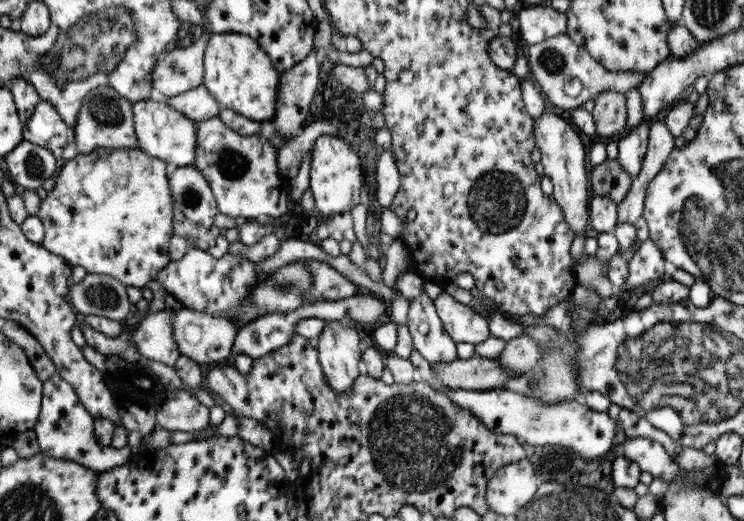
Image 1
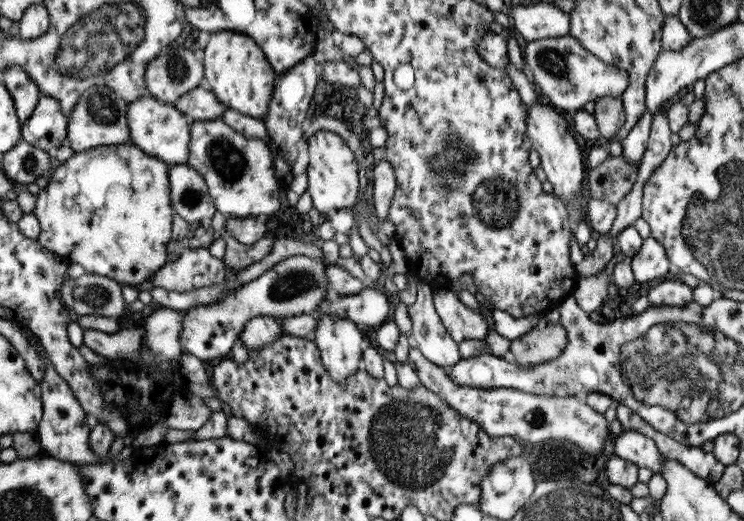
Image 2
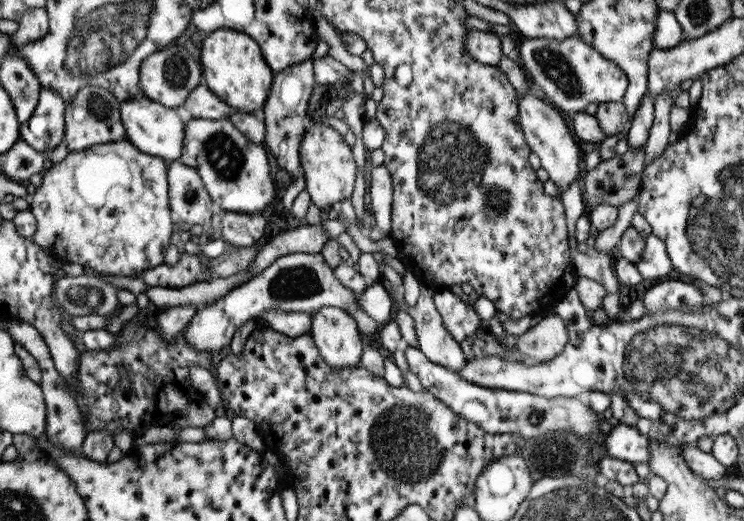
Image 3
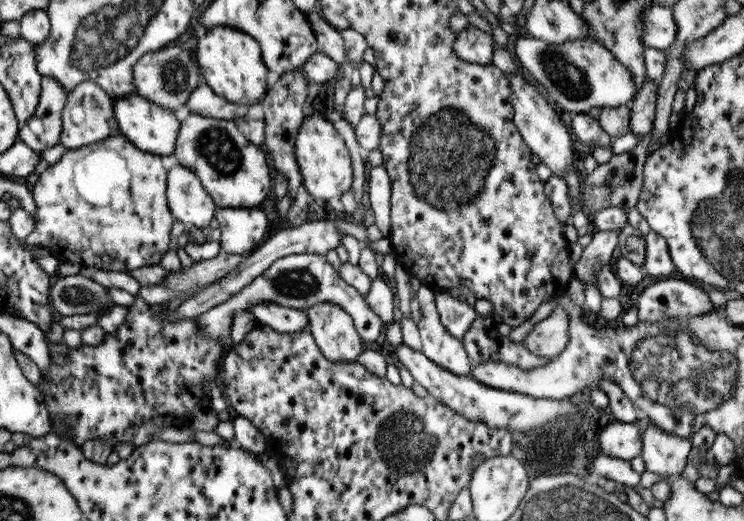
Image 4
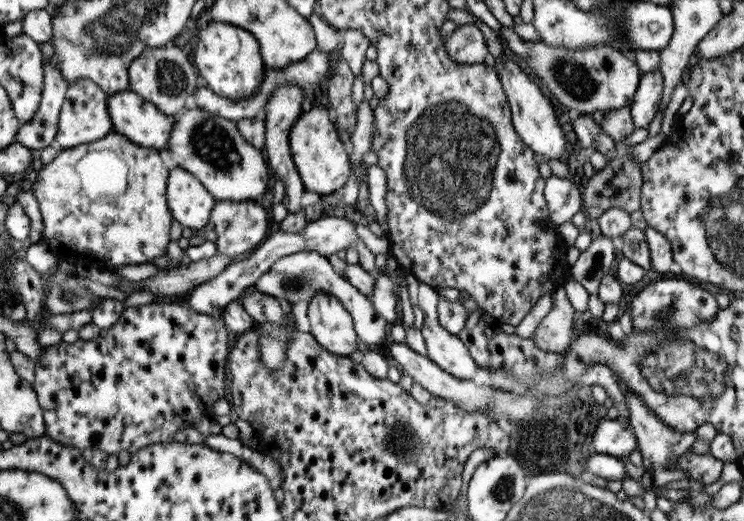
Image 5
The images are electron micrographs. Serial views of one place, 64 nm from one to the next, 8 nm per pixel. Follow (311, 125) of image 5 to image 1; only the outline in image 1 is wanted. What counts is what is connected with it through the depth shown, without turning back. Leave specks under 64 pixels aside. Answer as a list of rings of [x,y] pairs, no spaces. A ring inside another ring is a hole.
[[[317,136],[315,143],[308,151],[311,153],[309,162],[309,190],[311,190],[315,211],[325,217],[332,217],[335,214],[343,214],[349,212],[352,208],[357,206],[359,202],[359,192],[363,186],[364,173],[364,157],[357,151],[357,149],[339,138],[333,136]]]

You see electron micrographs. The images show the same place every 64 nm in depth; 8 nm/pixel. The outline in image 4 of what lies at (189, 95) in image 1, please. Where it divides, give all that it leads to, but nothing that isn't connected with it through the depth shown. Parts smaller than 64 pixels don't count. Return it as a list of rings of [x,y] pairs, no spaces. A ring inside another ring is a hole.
[[[202,82],[197,86],[186,101],[189,113],[201,114],[219,120],[233,120],[247,113],[247,105],[233,105],[217,97],[207,85]]]

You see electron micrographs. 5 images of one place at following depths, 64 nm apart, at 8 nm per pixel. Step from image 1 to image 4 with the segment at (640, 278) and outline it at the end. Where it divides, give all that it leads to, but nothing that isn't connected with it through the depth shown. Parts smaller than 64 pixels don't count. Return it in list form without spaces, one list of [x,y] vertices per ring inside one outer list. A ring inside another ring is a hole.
[[[649,231],[644,236],[644,244],[645,259],[643,259],[643,264],[640,266],[642,272],[647,276],[666,278],[674,269],[674,266],[665,240],[661,236],[655,235],[655,232]]]

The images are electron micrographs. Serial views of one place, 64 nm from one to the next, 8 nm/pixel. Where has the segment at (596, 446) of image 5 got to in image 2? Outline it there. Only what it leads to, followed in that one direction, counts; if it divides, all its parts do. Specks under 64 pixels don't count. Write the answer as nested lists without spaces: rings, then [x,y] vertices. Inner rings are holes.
[[[622,430],[615,437],[613,453],[638,468],[649,469],[653,475],[662,472],[664,456],[659,453],[655,442],[633,430]]]

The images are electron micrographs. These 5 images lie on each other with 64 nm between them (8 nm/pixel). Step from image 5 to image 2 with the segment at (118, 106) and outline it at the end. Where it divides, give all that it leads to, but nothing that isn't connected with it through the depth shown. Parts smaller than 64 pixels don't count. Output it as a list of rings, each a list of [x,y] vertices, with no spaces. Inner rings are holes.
[[[151,96],[140,97],[125,110],[131,144],[146,155],[162,160],[165,164],[185,164],[189,156],[189,124],[185,115],[173,105],[162,103]]]

